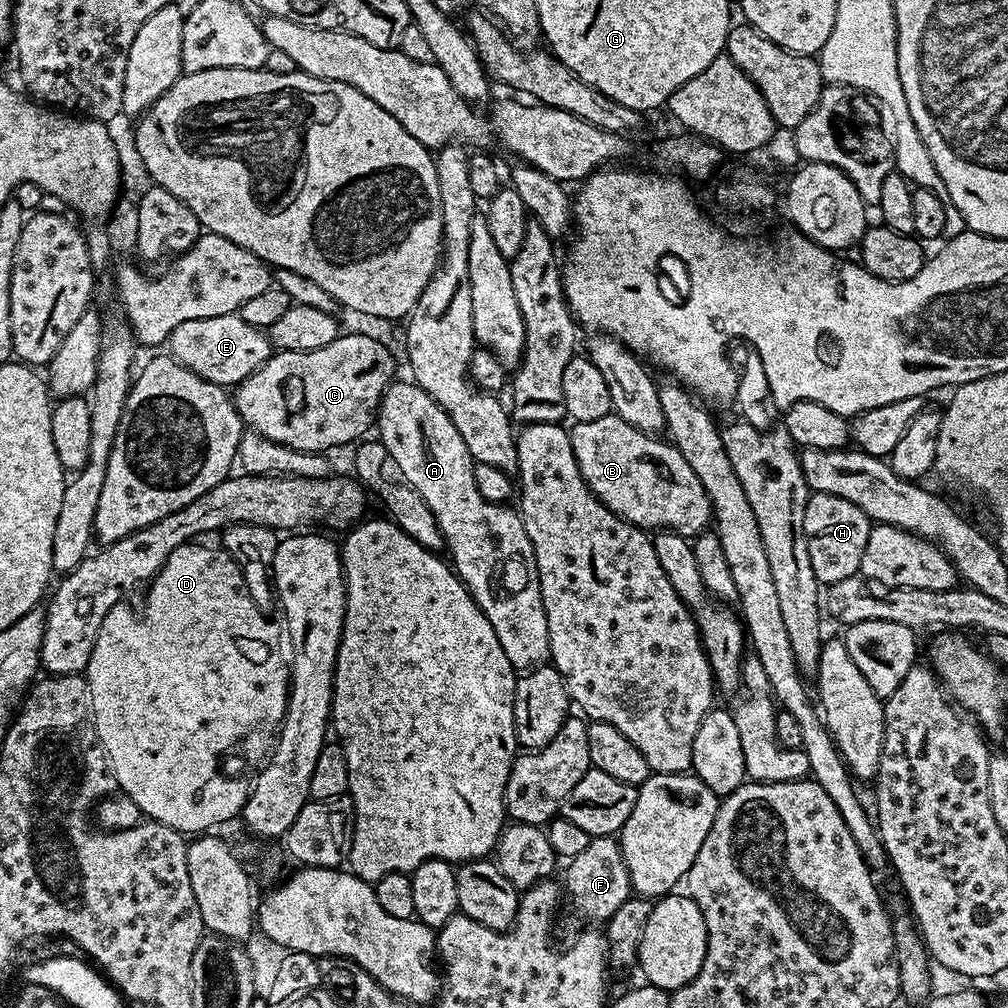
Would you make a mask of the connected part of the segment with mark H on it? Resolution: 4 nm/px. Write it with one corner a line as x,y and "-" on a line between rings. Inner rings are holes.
812,492
809,495
804,533
810,550
810,566
814,566
814,574
821,585
837,584
842,582
842,578
850,578
859,573
862,550
866,550
866,538
872,527
868,516
858,510
854,502
838,498
834,494

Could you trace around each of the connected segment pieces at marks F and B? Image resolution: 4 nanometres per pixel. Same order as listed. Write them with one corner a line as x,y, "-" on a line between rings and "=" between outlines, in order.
593,836
586,850
567,861
562,888
572,899
576,912
584,920
607,922
616,910
633,895
630,874
622,858
620,842
616,836
=
615,414
592,422
573,423
570,435
574,458
586,486
616,516
621,516
635,528
667,530
685,538
695,538
709,527
713,514
708,492
702,482
698,482
698,474
690,470
690,462
686,462
686,458
682,458
680,451
667,439
638,430

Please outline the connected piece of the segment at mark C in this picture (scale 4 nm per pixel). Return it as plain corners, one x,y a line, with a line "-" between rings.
356,333
342,334
319,350
277,351
263,366
254,370
254,374
235,385
234,399
240,419
251,431
296,451
324,454
328,452
327,448
355,445
369,435
368,427
373,427
384,391
397,379
396,360
392,352
391,347
376,338

